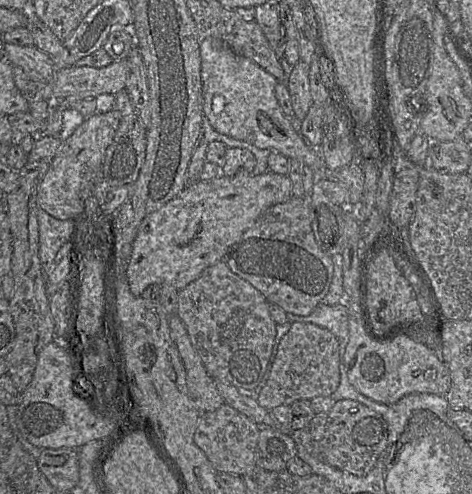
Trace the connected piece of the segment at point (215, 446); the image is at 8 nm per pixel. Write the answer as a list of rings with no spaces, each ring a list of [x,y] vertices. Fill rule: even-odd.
[[[227,403],[218,409],[201,413],[194,442],[205,453],[217,472],[243,476],[256,466],[256,450],[260,426]]]

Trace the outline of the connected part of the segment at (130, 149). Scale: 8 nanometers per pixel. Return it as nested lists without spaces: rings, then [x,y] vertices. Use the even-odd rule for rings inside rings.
[[[123,89],[117,92],[115,98],[113,110],[118,110],[122,118],[102,162],[103,178],[110,188],[131,186],[137,180],[145,160],[147,145],[147,128],[141,124],[140,118],[135,114],[126,91]]]

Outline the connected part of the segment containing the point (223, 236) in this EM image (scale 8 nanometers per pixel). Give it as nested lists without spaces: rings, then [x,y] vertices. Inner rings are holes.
[[[269,170],[260,175],[240,171],[233,176],[222,175],[188,184],[177,196],[148,214],[141,222],[126,271],[131,293],[136,297],[141,296],[152,284],[171,285],[178,290],[185,288],[207,267],[222,261],[230,247],[270,206],[286,202],[291,196],[292,182],[288,175]]]

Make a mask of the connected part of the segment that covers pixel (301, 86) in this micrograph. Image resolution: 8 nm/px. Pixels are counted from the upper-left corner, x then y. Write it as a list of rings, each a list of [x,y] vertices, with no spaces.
[[[299,60],[292,69],[286,85],[290,94],[294,116],[302,121],[313,103],[309,88],[309,65]]]

